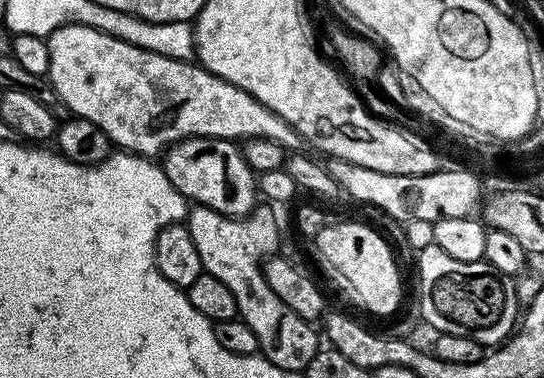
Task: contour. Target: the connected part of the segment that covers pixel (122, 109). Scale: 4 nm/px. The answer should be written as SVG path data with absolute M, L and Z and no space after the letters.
M68 23L52 31L47 36L47 42L51 59L47 78L58 100L62 104L66 103L76 118L99 125L99 129L107 133L114 148L135 155L157 157L167 152L173 144L191 138L234 141L266 139L275 141L286 149L297 149L300 148L297 146L302 146L301 135L294 127L287 125L283 117L271 113L271 109L255 101L251 93L243 93L243 89L215 77L196 62L163 57L159 53L127 45L127 41L119 41L119 37L111 37L99 29L74 23Z

